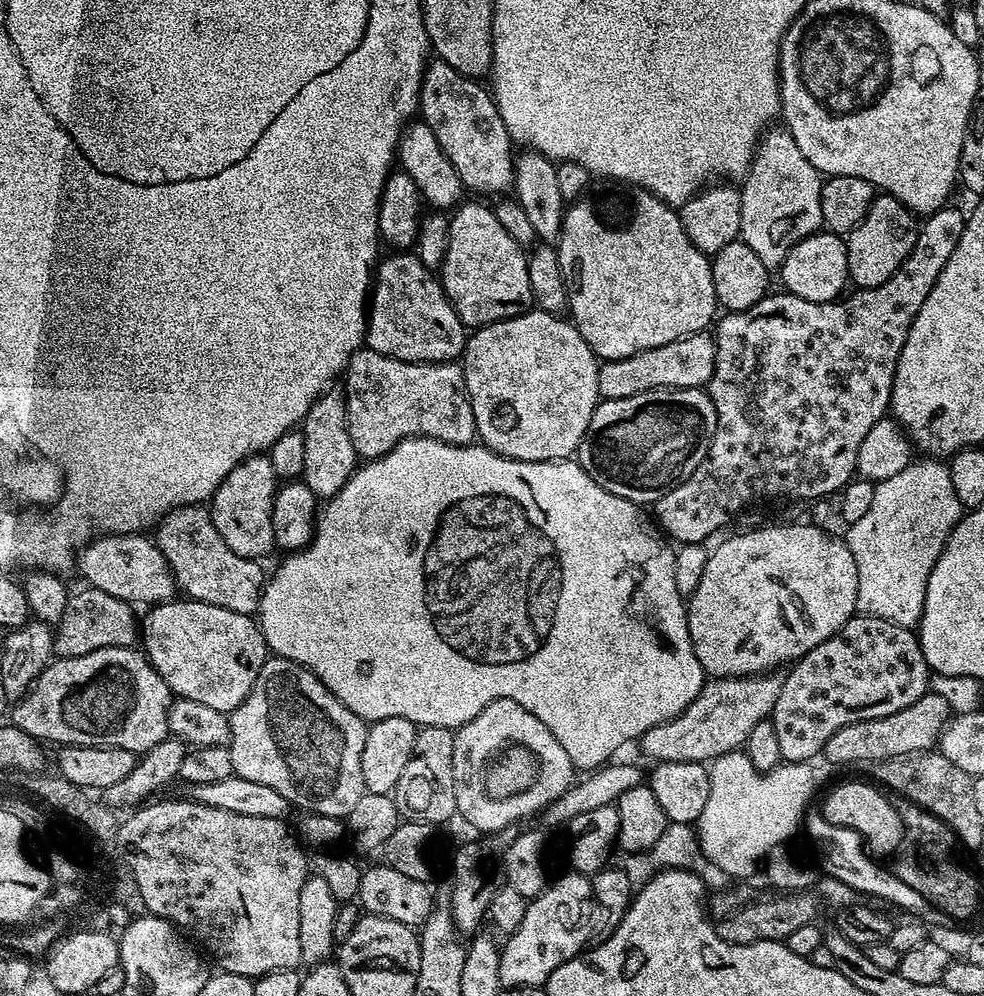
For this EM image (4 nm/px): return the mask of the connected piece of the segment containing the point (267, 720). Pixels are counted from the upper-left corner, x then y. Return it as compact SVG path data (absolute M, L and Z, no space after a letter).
M272 656L265 660L250 694L230 714L232 721L231 750L234 758L234 773L271 786L278 790L289 805L296 804L308 814L346 818L350 810L364 796L362 782L362 746L366 746L369 725L354 710L350 710L310 669Z

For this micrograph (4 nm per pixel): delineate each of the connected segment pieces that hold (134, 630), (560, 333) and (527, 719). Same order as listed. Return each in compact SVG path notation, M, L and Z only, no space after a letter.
M84 586L81 592L73 591L68 598L68 605L62 614L60 623L54 628L54 652L57 657L81 656L90 654L99 648L131 648L138 640L137 609L122 598L114 598L114 594L106 594L91 586Z
M529 310L521 316L515 316L509 320L499 320L493 324L486 324L475 329L464 341L462 367L466 378L466 386L468 387L468 396L472 400L476 435L479 443L483 447L489 448L490 451L511 460L546 464L569 459L579 449L582 438L590 426L590 418L602 399L598 390L598 370L600 369L598 358L590 350L590 346L582 338L582 334L576 329L576 325L565 319L563 315L552 316L549 312Z
M495 700L490 702L490 706L486 706L476 715L470 722L466 722L454 732L454 794L456 795L456 810L459 819L464 819L466 823L473 824L480 832L492 832L499 834L503 828L510 828L519 825L519 820L523 816L528 816L531 812L540 814L548 807L548 804L554 803L564 791L571 787L574 783L574 765L570 762L570 758L566 754L566 750L562 750L562 746L558 746L558 738L554 738L554 734L550 734L550 730L546 730L546 726L542 726L542 722L538 722L538 718L534 718L534 714L530 714L530 710L526 710L522 706L518 706L518 702L513 700Z

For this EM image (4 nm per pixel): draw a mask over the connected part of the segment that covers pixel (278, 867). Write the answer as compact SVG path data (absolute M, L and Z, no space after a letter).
M191 798L164 799L137 807L123 817L120 825L120 843L123 851L128 851L126 863L137 878L147 911L169 920L185 933L193 932L223 971L259 978L271 972L299 969L302 946L298 946L298 898L302 898L302 886L310 875L309 853L293 833L293 837L288 833L287 823L230 814L230 810L218 810Z

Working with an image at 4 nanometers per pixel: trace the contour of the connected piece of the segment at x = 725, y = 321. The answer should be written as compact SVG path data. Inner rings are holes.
M952 207L939 208L919 225L914 250L904 259L900 269L882 286L853 291L853 296L845 295L831 304L806 302L806 298L798 298L792 292L780 290L777 296L765 295L764 299L758 301L754 306L741 312L728 312L715 321L716 373L712 375L712 381L707 384L706 391L714 402L716 429L706 458L702 458L702 462L698 462L698 470L694 470L694 474L690 474L690 478L686 478L686 482L674 486L674 490L670 490L670 494L657 500L654 505L655 523L669 541L675 542L677 545L704 544L715 532L722 531L731 522L732 516L738 515L743 508L748 508L751 504L760 504L763 500L815 502L821 498L831 497L831 492L836 494L848 487L850 481L857 475L858 446L862 446L866 434L870 434L870 430L874 430L876 423L885 419L886 413L889 411L898 358L902 354L902 346L906 342L910 326L914 322L918 310L922 310L922 302L926 302L926 294L930 294L930 290L934 290L934 282L938 282L938 274L942 274L946 262L950 262L964 233L965 213L962 214L958 209Z

